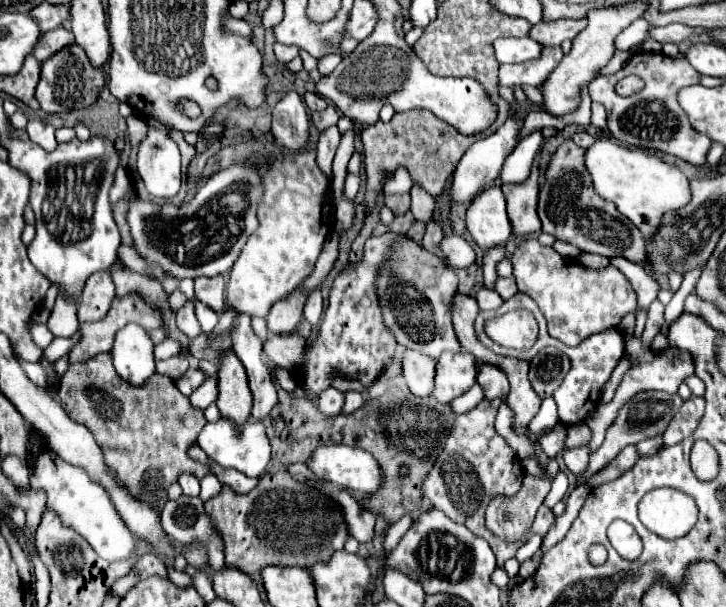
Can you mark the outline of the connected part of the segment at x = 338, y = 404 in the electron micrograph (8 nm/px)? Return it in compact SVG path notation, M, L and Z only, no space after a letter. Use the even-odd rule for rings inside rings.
M329 387L325 389L321 395L319 395L319 411L327 417L335 417L341 413L343 409L343 403L345 403L345 393L335 389L335 387Z

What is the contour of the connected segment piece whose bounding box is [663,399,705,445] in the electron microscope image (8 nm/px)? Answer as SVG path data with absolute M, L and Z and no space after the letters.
M687 399L685 405L677 411L677 417L673 417L669 427L665 429L663 443L675 445L675 443L691 437L699 419L701 419L701 415L703 415L703 409L705 409L703 399Z

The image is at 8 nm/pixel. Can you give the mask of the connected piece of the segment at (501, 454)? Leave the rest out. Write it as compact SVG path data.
M499 399L481 401L477 409L471 409L455 419L441 455L421 485L423 499L427 499L435 509L441 509L451 521L471 529L475 535L481 527L485 527L485 509L489 501L495 495L517 493L525 477L517 455L495 431L495 415L499 405Z

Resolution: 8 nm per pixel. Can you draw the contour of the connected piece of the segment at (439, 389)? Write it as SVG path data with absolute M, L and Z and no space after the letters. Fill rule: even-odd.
M449 353L441 355L435 369L433 397L439 403L451 403L455 397L463 395L475 385L477 359L469 353Z

